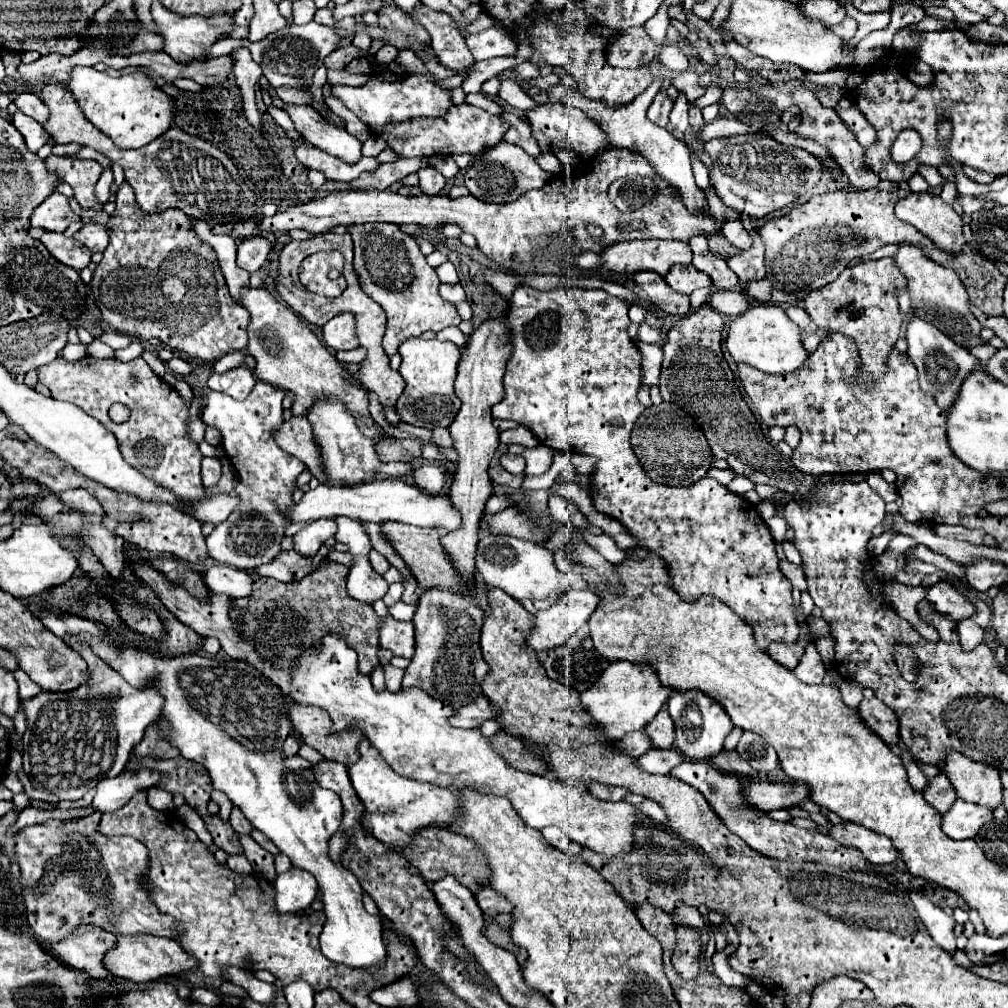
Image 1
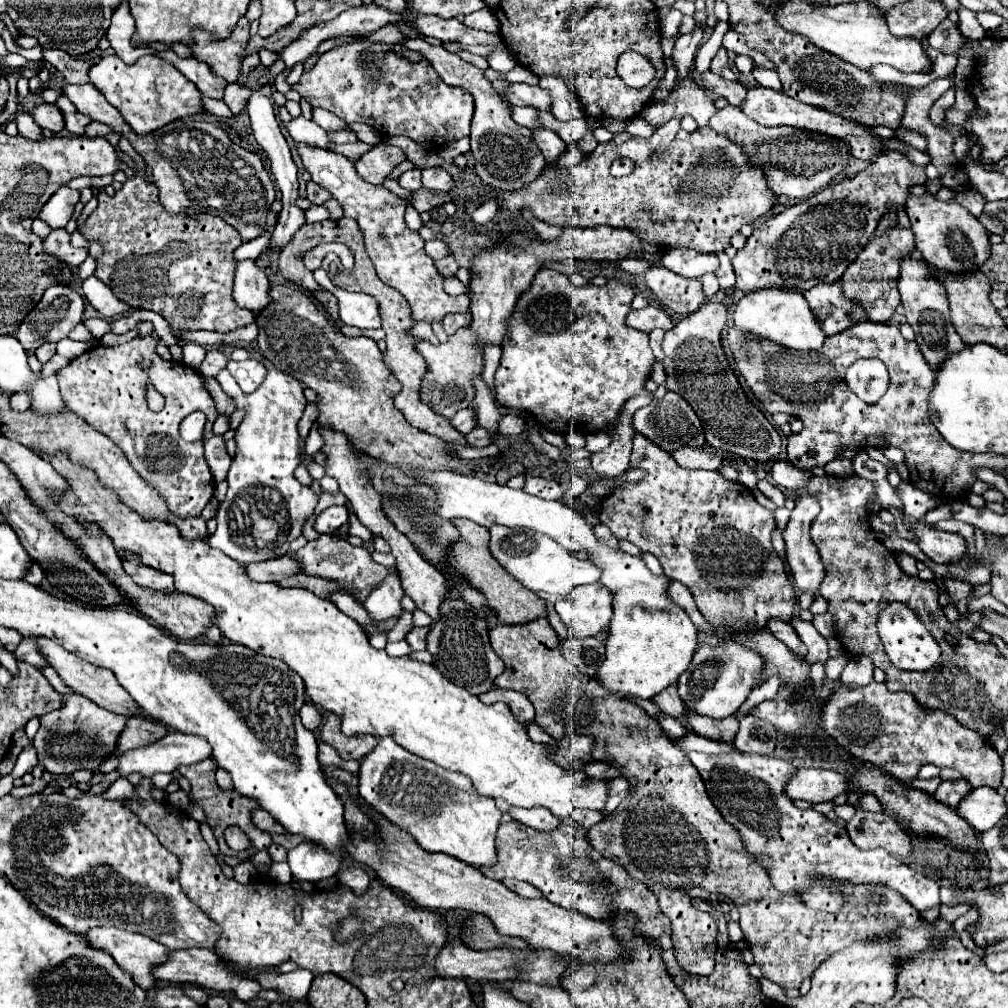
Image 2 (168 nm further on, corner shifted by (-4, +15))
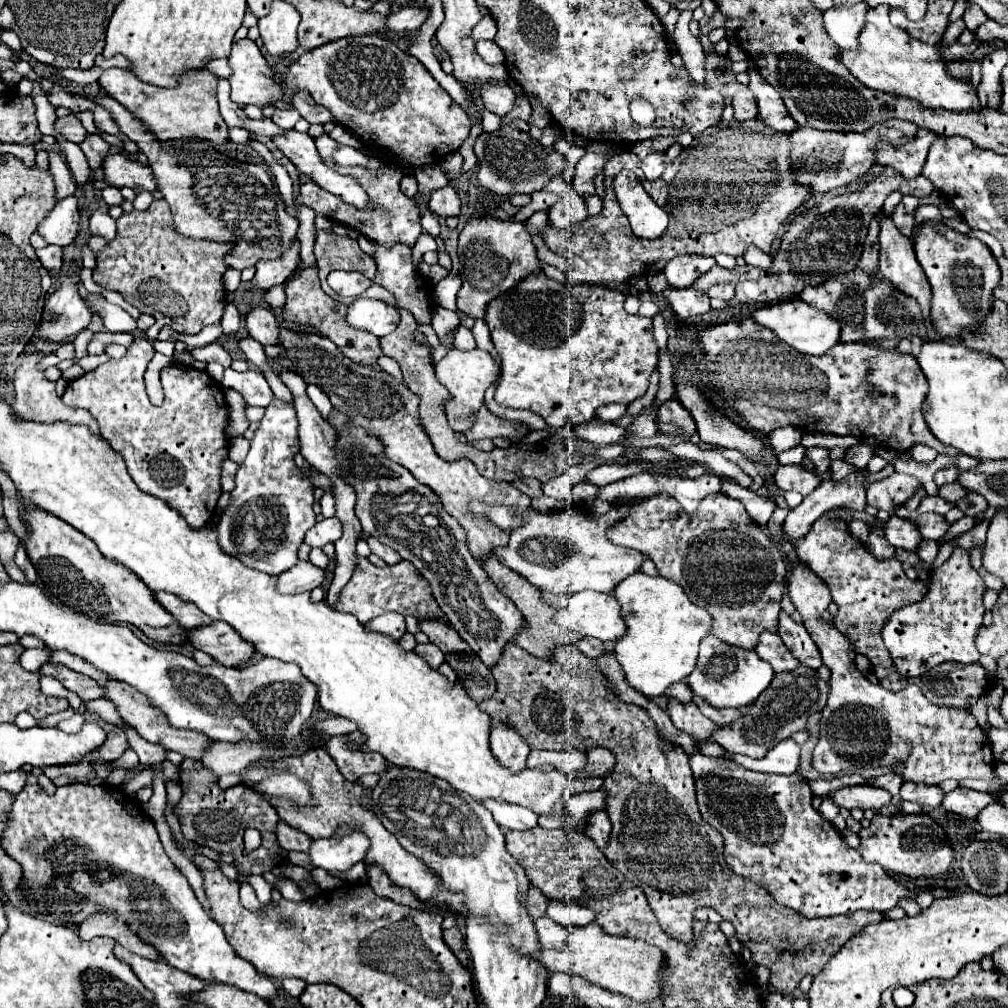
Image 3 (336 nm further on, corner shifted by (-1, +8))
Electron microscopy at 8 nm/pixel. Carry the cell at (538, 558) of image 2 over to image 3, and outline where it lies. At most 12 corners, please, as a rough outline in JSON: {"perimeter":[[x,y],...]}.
{"perimeter":[[528,509],[496,551],[542,591],[612,593],[648,559],[608,513]]}

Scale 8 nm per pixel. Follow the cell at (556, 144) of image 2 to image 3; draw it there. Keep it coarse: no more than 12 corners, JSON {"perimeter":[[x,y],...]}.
{"perimeter":[[554,177],[546,189],[560,195],[548,217],[572,231],[588,217],[584,199]]}

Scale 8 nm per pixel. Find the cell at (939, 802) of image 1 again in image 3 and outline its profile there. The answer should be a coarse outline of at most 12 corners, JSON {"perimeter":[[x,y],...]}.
{"perimeter":[[958,787],[946,793],[942,807],[974,819],[990,793]]}

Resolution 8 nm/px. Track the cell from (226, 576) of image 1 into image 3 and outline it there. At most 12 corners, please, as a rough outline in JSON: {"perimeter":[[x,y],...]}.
{"perimeter":[[300,561],[278,575],[278,591],[304,593],[320,587],[326,571]]}

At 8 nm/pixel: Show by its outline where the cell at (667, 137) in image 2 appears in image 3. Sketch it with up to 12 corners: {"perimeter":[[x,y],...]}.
{"perimeter":[[648,155],[642,161],[646,181],[662,177],[666,165],[660,155]]}

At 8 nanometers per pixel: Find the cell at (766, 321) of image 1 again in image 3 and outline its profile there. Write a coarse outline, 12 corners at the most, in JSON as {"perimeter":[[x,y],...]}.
{"perimeter":[[802,299],[760,307],[754,321],[804,355],[840,343],[840,323]]}

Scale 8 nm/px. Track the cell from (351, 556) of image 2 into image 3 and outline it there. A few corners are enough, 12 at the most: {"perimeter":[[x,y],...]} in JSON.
{"perimeter":[[358,557],[336,611],[362,625],[396,611],[442,619],[408,561],[378,569]]}

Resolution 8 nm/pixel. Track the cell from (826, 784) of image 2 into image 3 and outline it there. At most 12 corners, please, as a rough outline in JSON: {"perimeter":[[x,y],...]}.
{"perimeter":[[844,787],[832,799],[846,809],[882,809],[892,795],[880,787]]}

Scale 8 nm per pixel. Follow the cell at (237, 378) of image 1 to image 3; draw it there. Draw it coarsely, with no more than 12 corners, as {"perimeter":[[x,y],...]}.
{"perimeter":[[226,369],[222,385],[248,405],[266,407],[274,395],[262,371]]}

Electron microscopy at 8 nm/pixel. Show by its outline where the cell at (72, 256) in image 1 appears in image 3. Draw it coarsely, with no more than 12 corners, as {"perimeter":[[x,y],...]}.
{"perimeter":[[62,247],[36,249],[46,271],[62,267]]}

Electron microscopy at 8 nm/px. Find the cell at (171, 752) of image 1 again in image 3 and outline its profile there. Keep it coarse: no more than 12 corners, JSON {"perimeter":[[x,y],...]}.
{"perimeter":[[86,711],[106,731],[102,747],[86,753],[86,763],[116,761],[128,749],[126,733]]}

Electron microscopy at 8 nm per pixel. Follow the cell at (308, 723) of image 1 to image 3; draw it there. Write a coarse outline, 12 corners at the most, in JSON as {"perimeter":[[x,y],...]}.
{"perimeter":[[364,735],[330,737],[324,749],[346,781],[384,773],[388,763],[374,751],[352,751]]}

